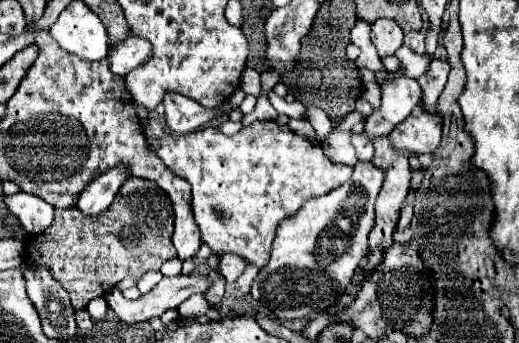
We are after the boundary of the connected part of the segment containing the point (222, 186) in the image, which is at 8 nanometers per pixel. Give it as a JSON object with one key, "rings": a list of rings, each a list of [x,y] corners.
{"rings":[[[157,118],[143,122],[143,132],[147,138],[159,138],[159,158],[167,164],[177,176],[185,178],[193,188],[193,214],[201,228],[201,240],[209,244],[211,250],[219,252],[237,252],[249,264],[263,268],[269,262],[271,244],[279,222],[291,218],[301,210],[301,204],[307,198],[323,196],[339,188],[347,178],[351,178],[353,168],[345,164],[335,164],[325,158],[321,146],[303,136],[297,136],[289,130],[287,124],[275,120],[259,120],[251,126],[243,126],[235,136],[225,136],[217,128],[203,128],[191,134],[173,136],[167,134],[163,124]]]}

